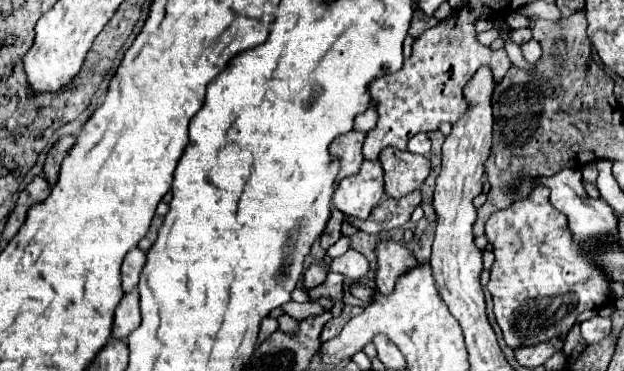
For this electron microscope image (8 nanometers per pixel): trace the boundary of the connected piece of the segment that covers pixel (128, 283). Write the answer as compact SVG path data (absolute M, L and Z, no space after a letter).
M132 248L126 254L122 262L122 290L124 292L132 292L138 286L138 278L140 278L144 264L146 264L146 252Z

